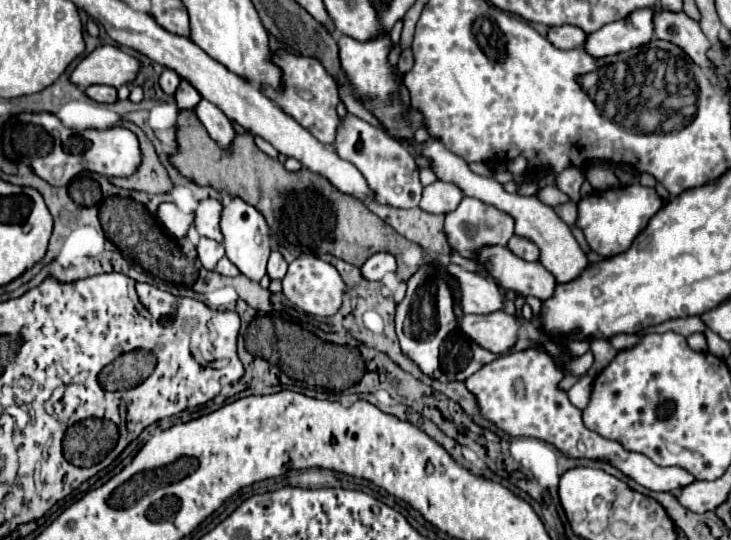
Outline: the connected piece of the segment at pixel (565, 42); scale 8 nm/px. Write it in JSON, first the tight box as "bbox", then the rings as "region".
{"bbox":[548,26,588,50],"region":[[[552,26],[548,32],[548,40],[562,50],[572,50],[572,48],[580,48],[584,46],[588,34],[584,30],[580,30],[578,26]]]}

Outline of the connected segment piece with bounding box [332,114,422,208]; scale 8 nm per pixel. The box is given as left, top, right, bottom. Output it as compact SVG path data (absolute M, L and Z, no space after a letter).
M346 114L340 118L340 130L336 130L336 142L332 144L336 154L352 162L368 182L368 188L376 196L376 202L390 204L394 208L414 208L422 196L422 184L418 178L418 166L412 154L384 130Z

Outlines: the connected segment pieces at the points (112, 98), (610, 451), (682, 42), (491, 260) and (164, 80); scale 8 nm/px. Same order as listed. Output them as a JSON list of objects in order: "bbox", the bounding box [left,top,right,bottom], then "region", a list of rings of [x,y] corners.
[{"bbox":[86,86,118,104],"region":[[[88,86],[86,94],[100,104],[112,104],[118,100],[114,86]]]},{"bbox":[466,350,696,492],"region":[[[524,350],[498,356],[482,366],[466,380],[466,388],[478,398],[482,416],[492,420],[510,436],[532,436],[554,444],[570,458],[596,458],[610,462],[634,482],[656,492],[676,492],[692,484],[696,478],[682,468],[664,468],[654,464],[648,456],[624,450],[618,442],[606,440],[588,430],[582,422],[582,412],[568,400],[568,394],[558,388],[564,370],[544,350]]]},{"bbox":[654,6,712,68],"region":[[[660,6],[654,8],[656,18],[654,18],[654,34],[656,38],[668,40],[676,46],[680,46],[698,66],[702,68],[712,68],[712,62],[708,62],[708,50],[710,42],[700,30],[700,24],[688,18],[684,12],[666,12]]]},{"bbox":[480,246,558,302],"region":[[[504,246],[484,248],[480,252],[480,264],[486,266],[490,276],[502,288],[520,292],[524,296],[536,296],[542,302],[552,298],[558,284],[540,262],[526,262]]]},{"bbox":[160,68,180,96],"region":[[[164,68],[162,76],[160,76],[160,86],[162,86],[162,90],[164,90],[168,96],[174,96],[178,84],[180,84],[180,76],[178,76],[174,70]]]}]

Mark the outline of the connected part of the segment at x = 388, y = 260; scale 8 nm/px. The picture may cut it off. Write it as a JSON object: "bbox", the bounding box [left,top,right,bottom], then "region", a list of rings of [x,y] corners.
{"bbox":[362,252,396,280],"region":[[[388,252],[370,256],[362,266],[362,274],[366,280],[382,280],[386,272],[396,272],[396,258]]]}

